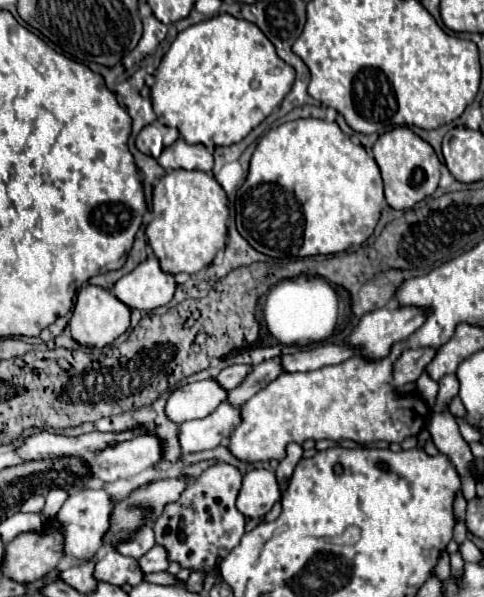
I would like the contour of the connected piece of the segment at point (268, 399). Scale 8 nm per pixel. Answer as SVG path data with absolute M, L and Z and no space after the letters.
M395 343L391 353L381 361L369 361L361 359L359 355L349 357L347 361L339 365L327 365L315 371L307 373L283 373L277 379L273 379L265 389L255 393L245 405L241 405L241 423L231 431L227 449L233 457L245 461L245 463L257 463L257 461L281 461L285 455L287 443L303 443L307 439L319 441L319 439L349 439L355 443L373 443L373 441L395 441L401 443L405 437L417 435L423 427L431 421L429 407L417 399L417 397L397 397L397 391L391 387L391 375L393 375L393 361L405 351L405 343Z

